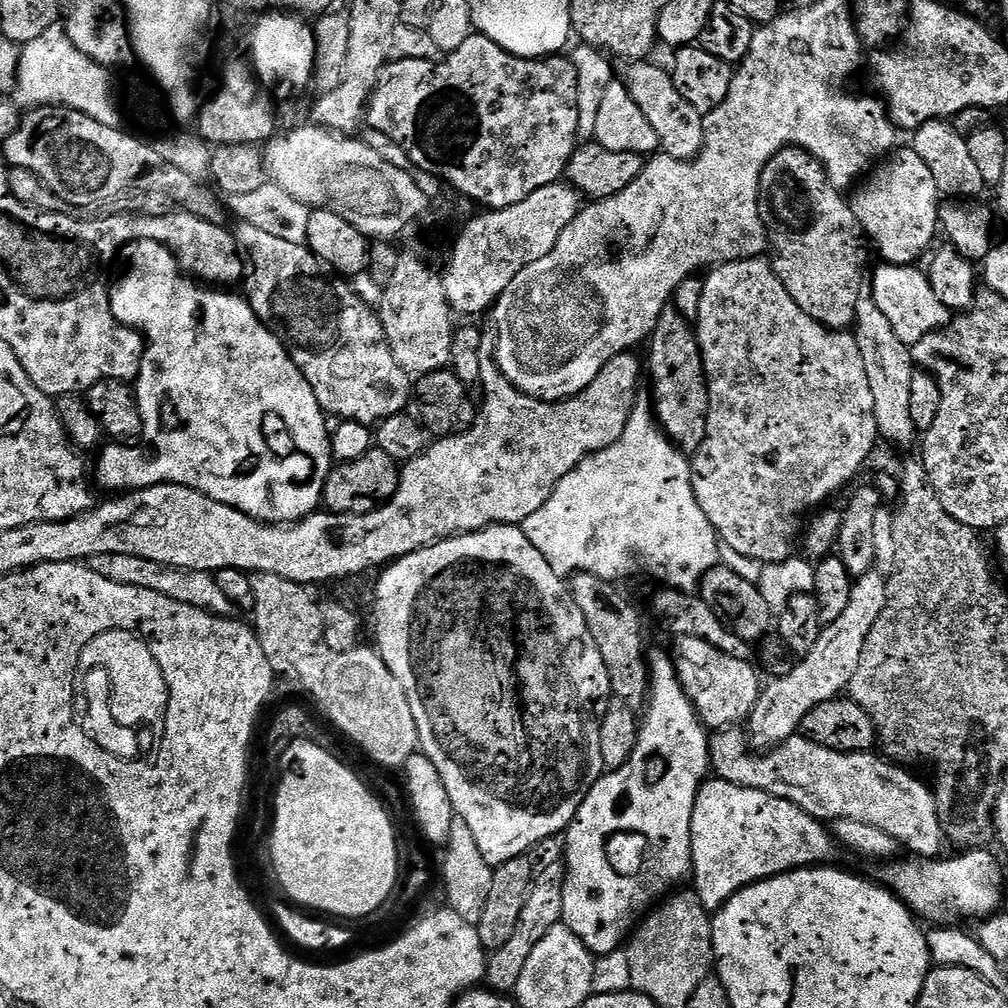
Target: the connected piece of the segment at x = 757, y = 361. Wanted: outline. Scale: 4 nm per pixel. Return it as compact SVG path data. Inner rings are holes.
M755 256L749 260L731 260L729 264L722 264L713 267L707 273L708 281L704 284L704 289L700 292L700 301L696 304L696 320L694 316L694 327L696 329L696 341L700 343L702 350L702 358L704 359L704 373L708 379L708 425L706 426L706 438L702 442L700 451L694 460L694 467L692 470L692 485L694 486L694 494L698 498L698 505L702 506L702 510L706 512L706 516L710 518L713 523L714 530L717 532L721 541L724 541L727 546L733 550L738 550L746 558L756 559L758 562L767 565L772 563L780 563L783 560L790 559L794 556L792 547L797 547L798 537L802 532L802 524L800 528L800 519L804 515L815 513L828 499L831 498L835 492L840 492L844 488L844 484L848 484L852 480L852 475L863 466L868 460L868 455L872 452L872 447L878 441L878 433L876 430L876 415L874 414L874 394L870 394L870 378L866 378L866 366L862 362L862 350L860 344L856 341L855 335L848 330L833 330L827 328L825 324L819 324L814 318L810 318L810 314L806 314L798 306L798 302L794 302L794 298L790 298L790 294L786 290L786 286L782 282L782 278L776 273L773 261L768 258L761 258Z

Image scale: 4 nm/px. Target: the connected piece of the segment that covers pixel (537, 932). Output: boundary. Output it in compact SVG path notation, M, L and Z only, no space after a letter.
M563 863L548 864L545 868L543 865L539 869L533 886L528 891L526 906L522 910L518 926L514 930L514 934L510 934L510 942L506 942L506 946L495 949L488 956L488 969L484 971L483 983L491 991L501 994L515 993L518 977L522 974L522 966L526 966L526 958L530 958L530 950L534 950L534 946L538 946L538 942L542 942L542 938L546 938L546 934L555 924L563 921L562 894L564 893L565 871Z

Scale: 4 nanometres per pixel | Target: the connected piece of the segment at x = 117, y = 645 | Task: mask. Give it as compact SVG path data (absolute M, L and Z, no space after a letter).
M103 632L84 647L82 656L87 663L89 660L92 664L101 664L108 671L106 684L110 689L110 710L119 724L140 730L143 724L163 721L170 699L168 687L162 666L158 666L147 643L127 632Z

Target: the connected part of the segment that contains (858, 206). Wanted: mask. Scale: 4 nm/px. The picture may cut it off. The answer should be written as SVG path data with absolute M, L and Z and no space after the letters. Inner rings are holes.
M899 152L889 155L877 167L881 168L855 189L856 197L851 197L850 203L861 229L880 247L883 259L889 264L911 265L931 246L936 232L938 236L938 193L930 166L916 152Z

